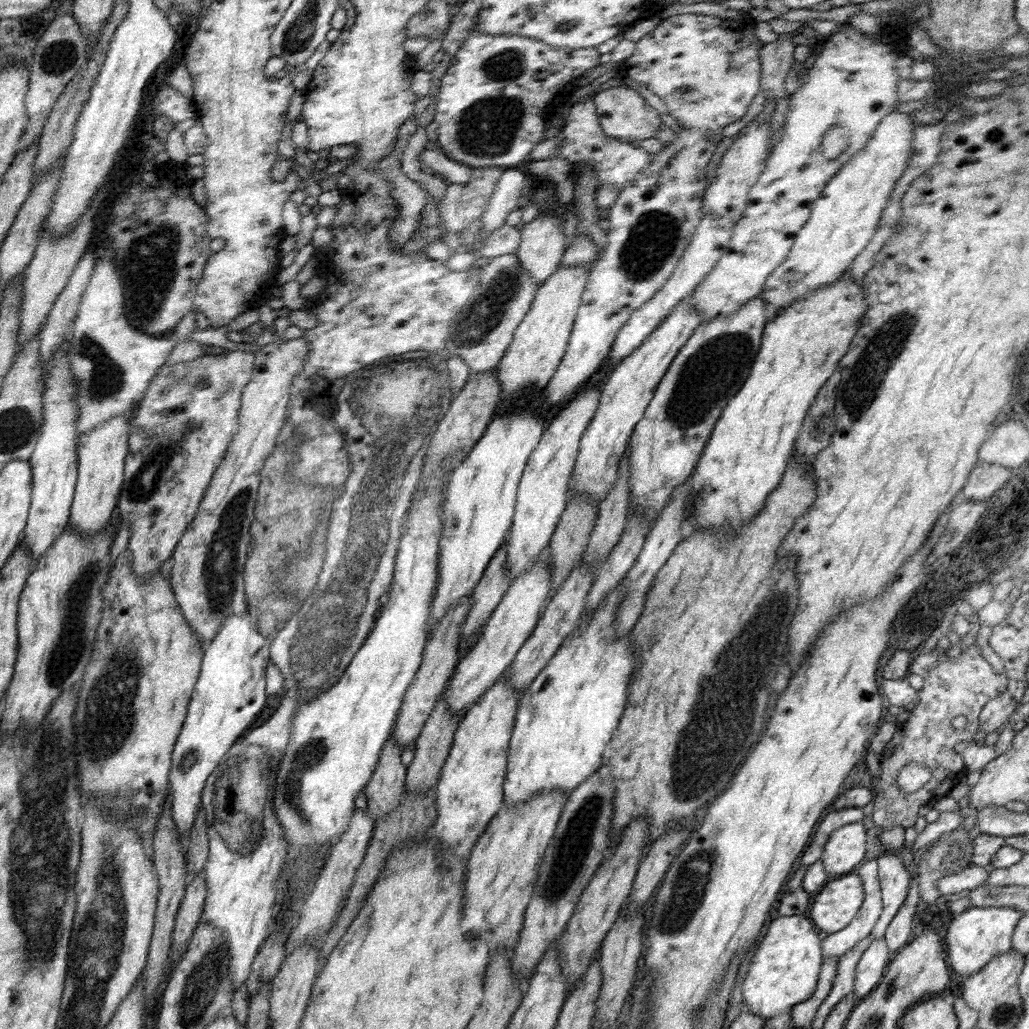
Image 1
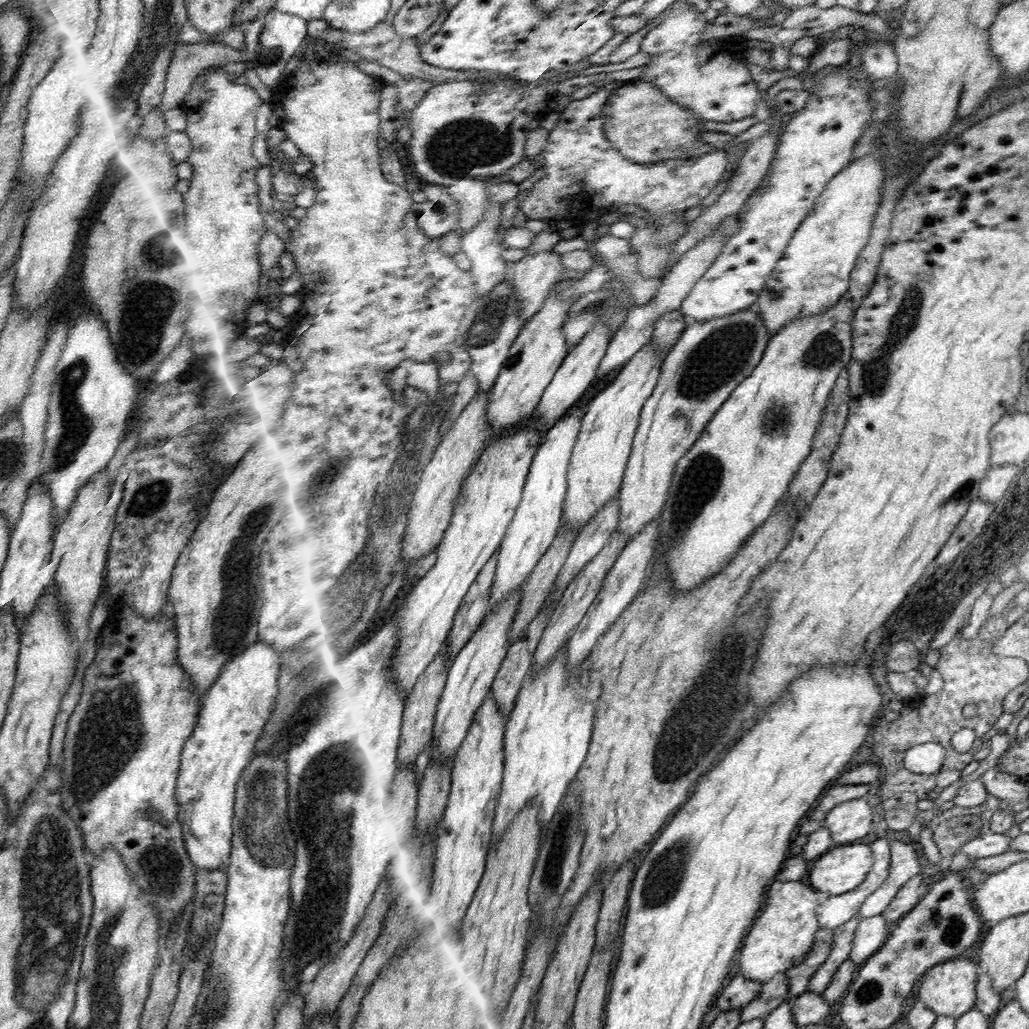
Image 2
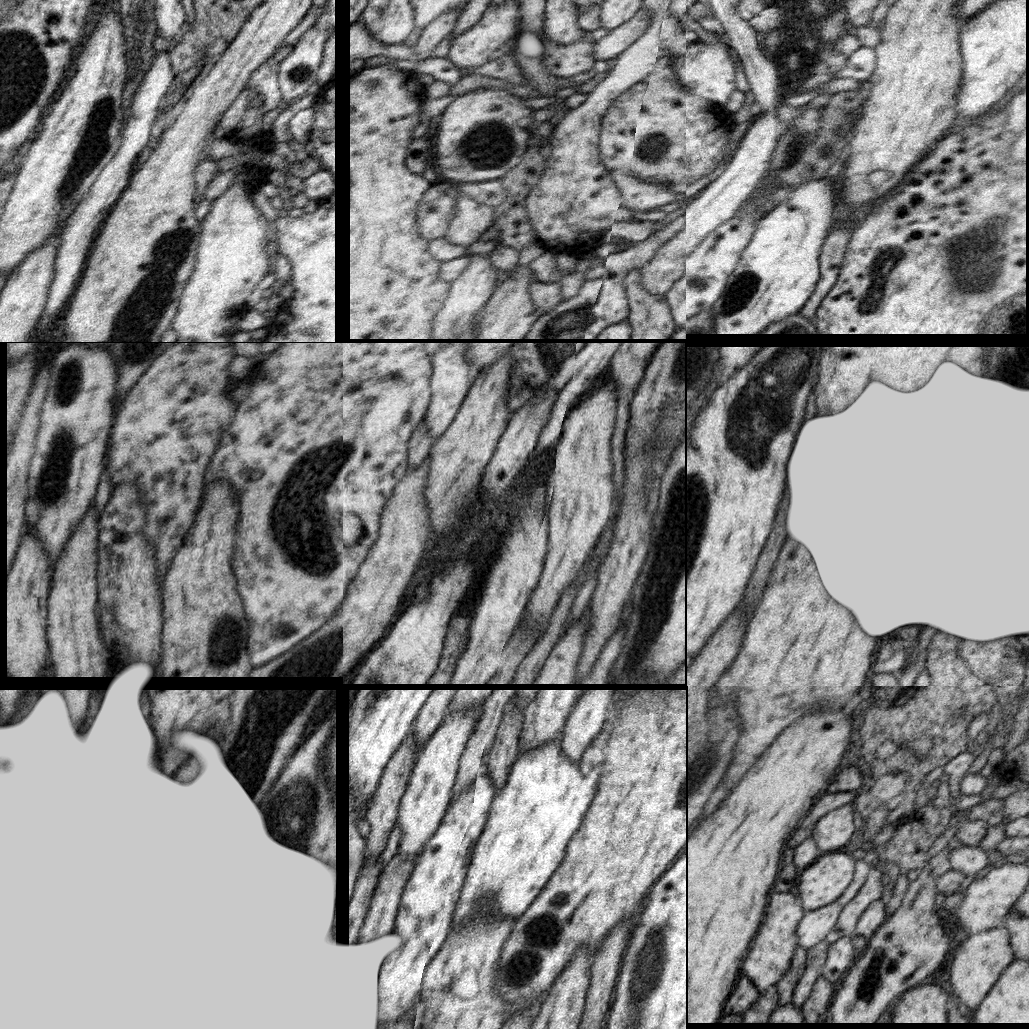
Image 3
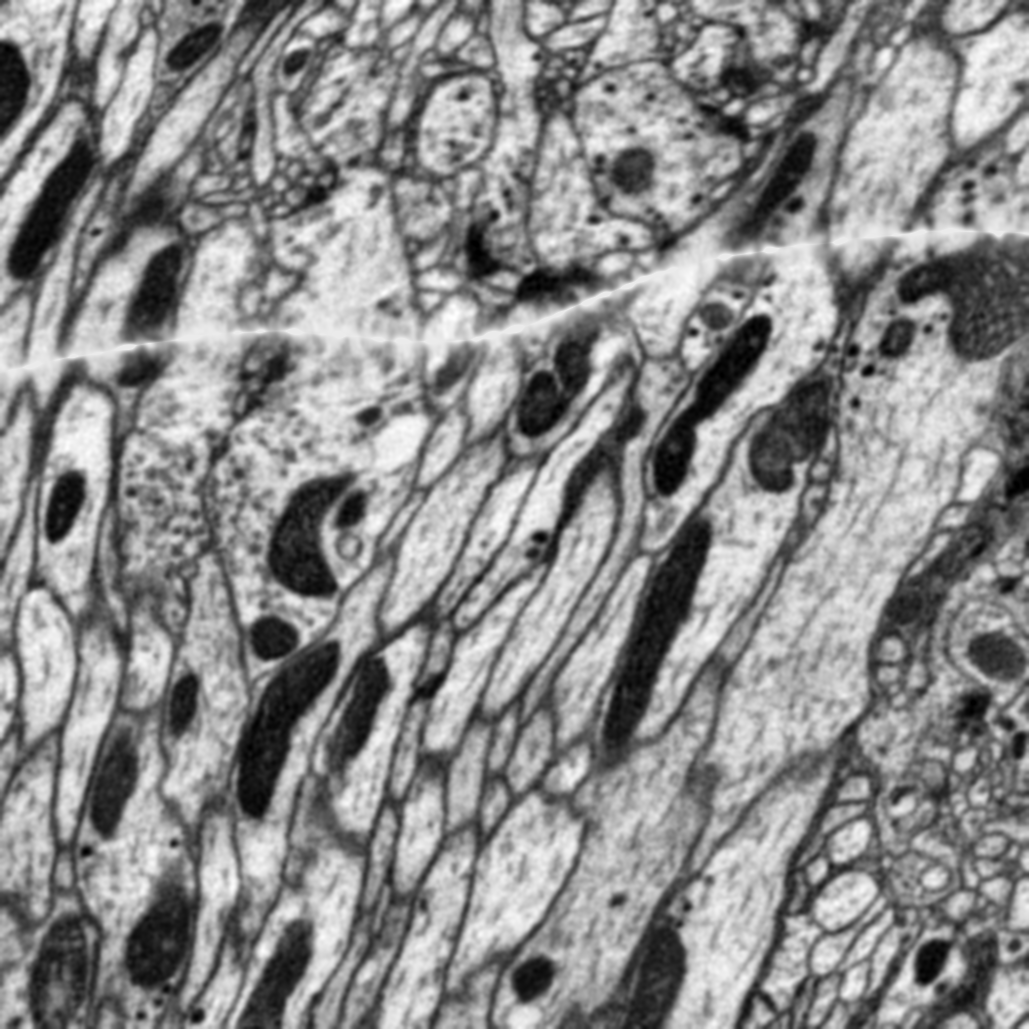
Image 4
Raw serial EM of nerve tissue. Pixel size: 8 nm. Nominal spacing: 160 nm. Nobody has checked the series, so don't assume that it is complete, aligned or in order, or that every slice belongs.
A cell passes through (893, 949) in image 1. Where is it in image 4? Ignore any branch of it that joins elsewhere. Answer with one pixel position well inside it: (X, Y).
(882, 962)

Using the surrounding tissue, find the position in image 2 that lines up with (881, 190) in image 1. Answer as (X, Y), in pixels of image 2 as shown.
(878, 190)

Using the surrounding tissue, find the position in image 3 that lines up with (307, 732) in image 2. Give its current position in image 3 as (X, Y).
(274, 755)

